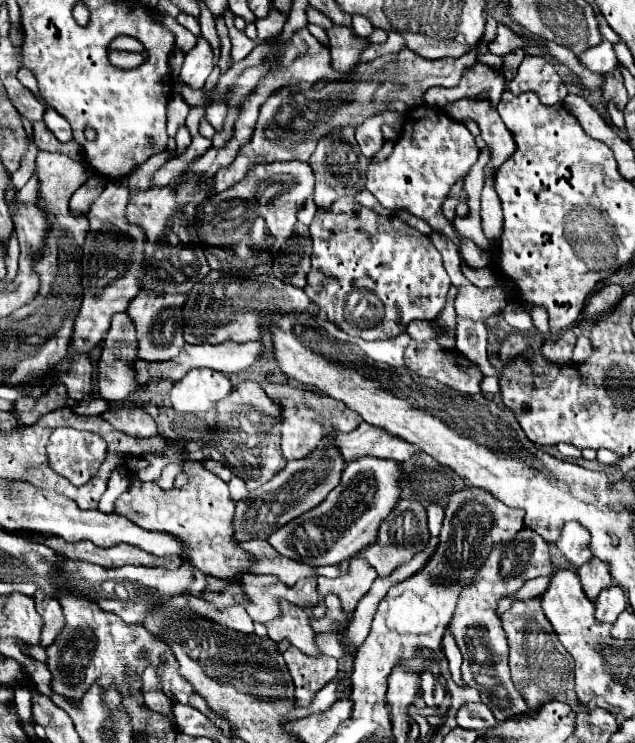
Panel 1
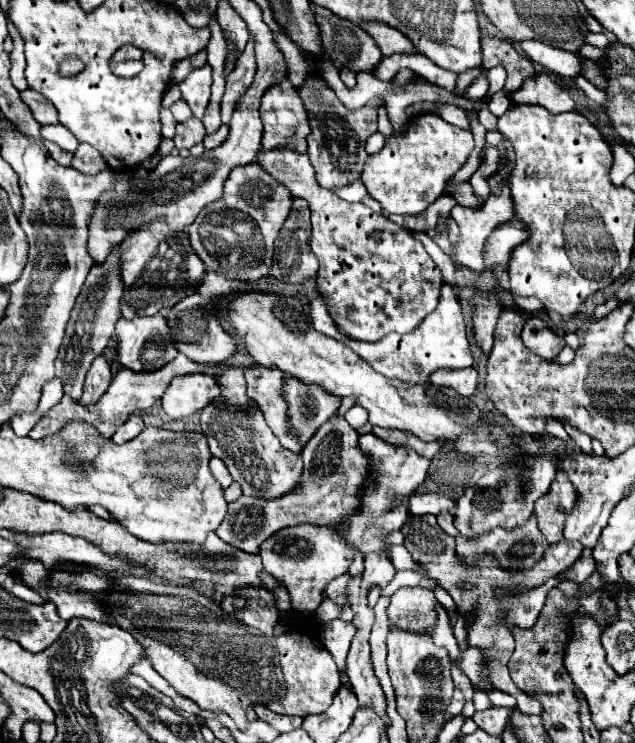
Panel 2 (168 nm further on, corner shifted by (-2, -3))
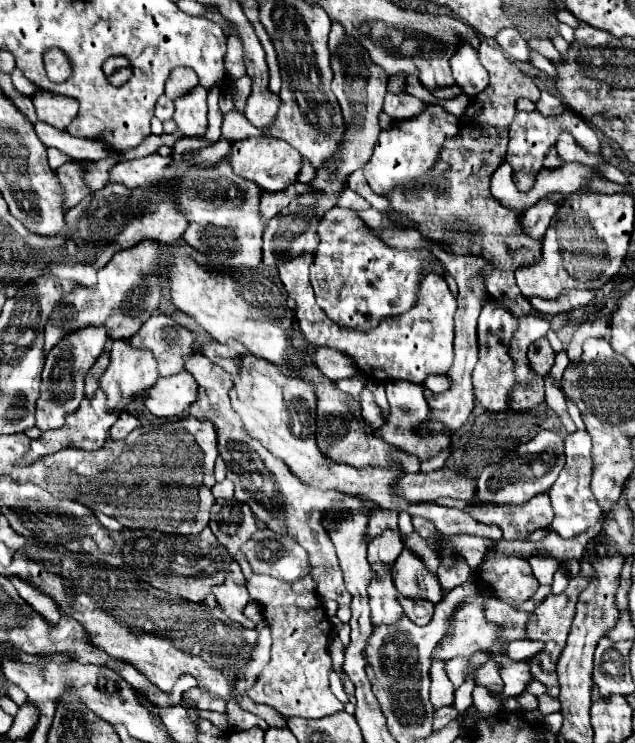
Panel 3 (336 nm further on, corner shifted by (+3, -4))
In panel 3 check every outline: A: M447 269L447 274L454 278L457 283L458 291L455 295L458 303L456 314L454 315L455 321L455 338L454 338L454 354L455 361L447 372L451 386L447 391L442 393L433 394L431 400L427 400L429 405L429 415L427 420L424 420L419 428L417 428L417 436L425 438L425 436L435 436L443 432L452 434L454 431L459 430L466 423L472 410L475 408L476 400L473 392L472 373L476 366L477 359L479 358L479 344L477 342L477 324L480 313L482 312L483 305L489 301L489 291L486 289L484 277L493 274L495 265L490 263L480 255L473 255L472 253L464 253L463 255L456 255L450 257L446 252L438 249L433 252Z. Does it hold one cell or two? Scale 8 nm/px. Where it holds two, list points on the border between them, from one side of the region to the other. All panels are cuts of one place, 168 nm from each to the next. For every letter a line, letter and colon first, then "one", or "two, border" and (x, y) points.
A: one

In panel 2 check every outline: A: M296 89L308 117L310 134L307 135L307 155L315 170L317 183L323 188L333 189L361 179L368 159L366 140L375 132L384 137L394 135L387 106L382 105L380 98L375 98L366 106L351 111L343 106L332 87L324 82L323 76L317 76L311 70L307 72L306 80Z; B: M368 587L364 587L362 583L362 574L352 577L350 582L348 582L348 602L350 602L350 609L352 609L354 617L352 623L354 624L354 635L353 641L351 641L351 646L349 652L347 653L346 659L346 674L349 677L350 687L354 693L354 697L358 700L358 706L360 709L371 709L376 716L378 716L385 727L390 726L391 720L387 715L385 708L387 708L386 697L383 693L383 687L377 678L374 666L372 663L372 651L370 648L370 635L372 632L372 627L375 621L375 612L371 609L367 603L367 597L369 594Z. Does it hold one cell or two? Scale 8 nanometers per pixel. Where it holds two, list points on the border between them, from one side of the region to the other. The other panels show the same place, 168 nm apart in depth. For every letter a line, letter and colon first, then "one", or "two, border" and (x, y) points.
A: two, border (382, 105), (377, 110), (378, 131)
B: one

